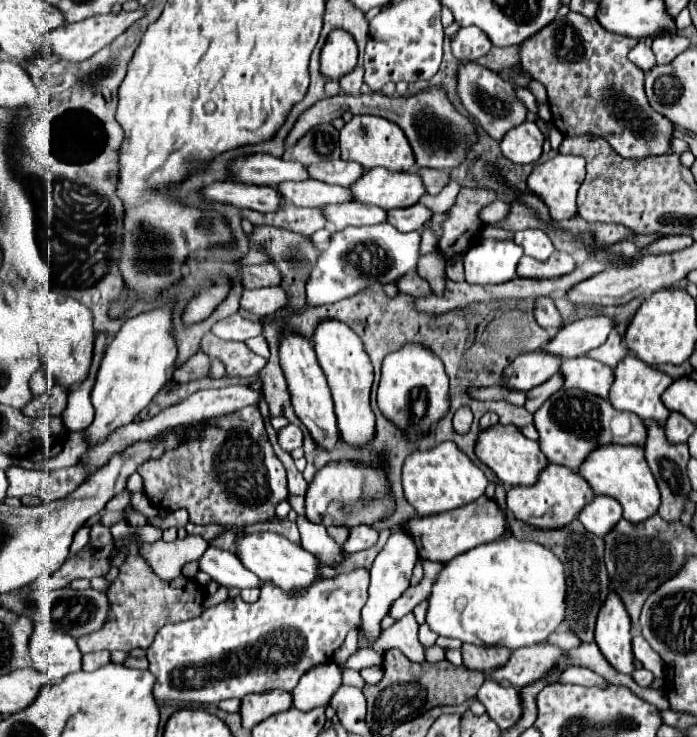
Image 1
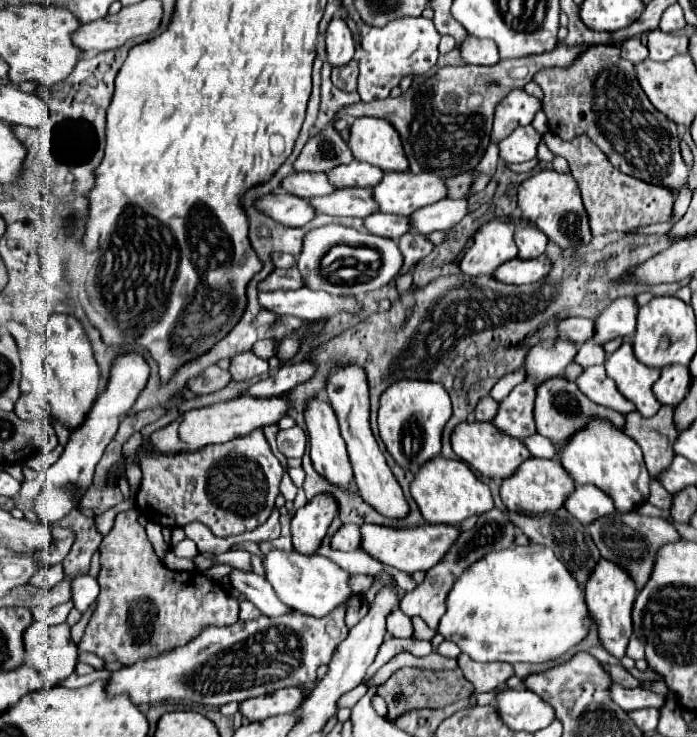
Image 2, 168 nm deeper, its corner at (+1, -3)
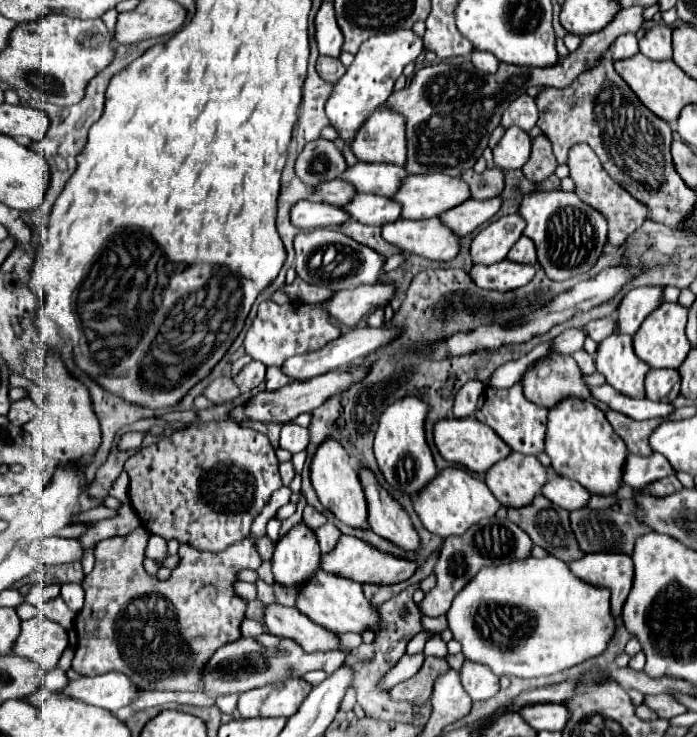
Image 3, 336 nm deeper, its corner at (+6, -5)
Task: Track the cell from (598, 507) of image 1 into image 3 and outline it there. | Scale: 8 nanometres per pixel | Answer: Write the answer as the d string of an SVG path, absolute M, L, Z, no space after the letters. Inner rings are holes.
M554 475L544 485L542 495L548 497L558 507L570 511L570 513L588 507L588 501L592 497L578 481L572 481L572 479L566 479L566 477L558 477L558 475Z

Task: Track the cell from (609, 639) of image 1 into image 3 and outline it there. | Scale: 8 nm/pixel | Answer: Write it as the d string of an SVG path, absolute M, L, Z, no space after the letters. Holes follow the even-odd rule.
M588 553L582 561L574 561L570 571L584 583L608 589L612 613L620 617L634 579L634 563L630 557L622 553Z

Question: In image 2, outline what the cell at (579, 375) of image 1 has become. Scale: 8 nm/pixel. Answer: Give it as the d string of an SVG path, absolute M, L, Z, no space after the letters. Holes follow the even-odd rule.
M601 365L587 367L575 383L591 401L595 401L599 405L611 407L623 415L629 411L635 411L635 405L627 403L627 399L623 399L623 395L619 395L619 389L605 375L605 367L601 367Z

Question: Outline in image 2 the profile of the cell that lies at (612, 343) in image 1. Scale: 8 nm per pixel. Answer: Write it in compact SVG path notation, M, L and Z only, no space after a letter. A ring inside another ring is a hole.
M593 339L585 341L577 355L575 355L575 361L581 365L581 367L591 367L591 365L603 365L605 363L605 351L599 343L595 343Z

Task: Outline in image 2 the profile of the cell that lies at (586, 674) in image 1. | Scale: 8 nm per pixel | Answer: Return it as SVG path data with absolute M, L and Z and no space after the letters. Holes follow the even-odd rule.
M613 685L611 687L611 697L625 711L635 711L635 709L643 709L643 707L663 709L663 705L665 705L665 697L663 695L659 695L655 691L649 691L645 687L625 689L625 687Z

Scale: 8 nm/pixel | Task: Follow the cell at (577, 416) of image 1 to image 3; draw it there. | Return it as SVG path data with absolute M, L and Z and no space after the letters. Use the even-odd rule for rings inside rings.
M542 357L522 377L524 395L528 401L554 409L566 397L580 397L594 401L582 381L582 371L572 357Z

